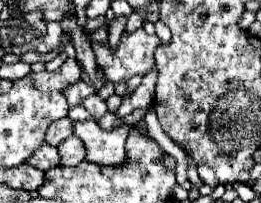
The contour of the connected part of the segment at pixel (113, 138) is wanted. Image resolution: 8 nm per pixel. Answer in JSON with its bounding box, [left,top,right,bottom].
[73,120,129,166]

